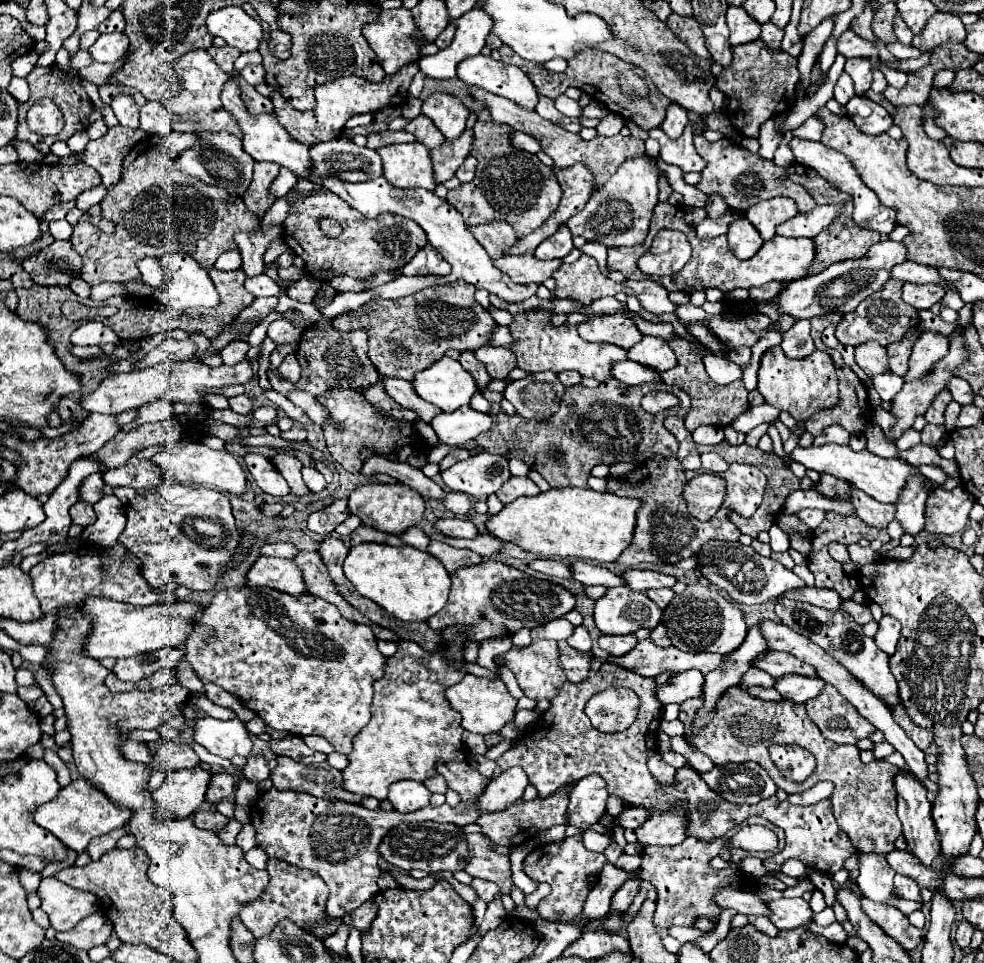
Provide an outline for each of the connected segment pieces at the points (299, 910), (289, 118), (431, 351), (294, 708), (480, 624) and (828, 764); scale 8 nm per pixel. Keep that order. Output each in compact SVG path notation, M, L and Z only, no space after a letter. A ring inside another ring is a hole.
M269 859L267 871L269 871L271 881L269 881L269 887L265 889L265 895L261 895L261 899L245 905L239 911L241 921L245 923L245 927L249 927L251 933L253 931L257 933L255 935L257 939L269 935L273 931L273 927L279 923L279 919L283 919L283 917L301 925L301 929L323 921L325 903L327 903L327 897L329 897L329 887L317 873L297 869L297 867L293 867L285 861L279 861L279 859Z
M411 63L409 67L401 67L401 71L397 71L397 75L387 75L381 83L371 83L371 81L365 81L365 79L355 77L355 75L337 77L333 81L321 83L315 91L315 101L317 103L311 111L293 109L279 91L275 91L270 99L274 105L279 123L283 127L287 127L287 133L293 139L297 139L299 143L313 145L313 143L321 143L321 141L329 141L333 137L339 137L343 127L345 127L345 121L351 119L353 115L375 113L375 111L381 111L381 109L387 109L387 107L401 105L401 101L409 93L411 79L417 75L417 71L419 71L417 63Z
M459 279L453 283L427 287L403 299L391 299L391 301L373 299L357 311L349 311L335 317L333 327L337 331L343 331L343 329L367 331L369 335L367 355L377 367L377 373L413 381L415 373L439 361L447 349L475 351L479 347L489 345L489 339L497 323L491 317L491 313L475 301L475 291L477 289L471 283L465 283ZM401 349L409 349L409 357L403 353L397 353Z
M233 587L233 589L219 591L213 597L211 605L203 611L201 623L205 627L205 631L201 631L201 635L207 633L209 643L201 643L201 639L189 639L185 661L195 669L197 677L203 683L215 683L215 685L223 687L225 691L229 691L231 695L239 697L251 711L255 711L273 729L281 729L281 731L287 731L287 733L299 735L299 737L303 737L303 735L325 737L335 747L335 751L343 753L343 755L349 755L353 751L353 737L361 731L361 727L365 723L369 723L369 705L371 705L371 697L373 697L373 683L385 675L385 661L387 661L387 657L377 651L377 645L375 645L377 641L375 641L375 635L373 635L369 625L343 619L339 615L337 607L333 607L331 603L327 603L327 601L323 601L311 593L287 595L283 591L273 591L267 587L265 589L263 587Z
M483 561L477 565L467 565L457 569L451 577L451 591L447 605L429 619L429 627L441 631L453 623L465 623L475 627L473 641L485 641L493 637L509 637L519 629L535 629L553 619L563 617L575 607L577 597L551 581L533 579L531 575L509 567L499 561Z
M731 687L725 693L725 699L717 703L717 715L705 731L699 735L691 735L691 723L695 719L695 711L701 707L701 699L689 699L681 703L679 719L685 723L685 737L691 737L693 745L701 753L705 753L715 765L727 763L759 763L775 785L787 793L801 793L813 787L817 781L833 781L835 789L831 795L833 815L837 825L849 835L851 843L863 853L889 853L893 849L895 839L901 835L901 821L897 819L897 791L893 779L897 777L899 767L887 763L885 759L873 759L865 765L859 759L859 749L855 745L837 745L821 735L817 725L809 719L805 705L793 701L761 701L739 687ZM773 743L797 743L809 749L817 759L815 773L807 779L805 785L793 785L781 775L777 775L775 765L767 755L767 747Z

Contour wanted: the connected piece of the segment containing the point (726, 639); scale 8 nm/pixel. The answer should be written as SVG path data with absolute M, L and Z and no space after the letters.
M689 585L685 593L675 595L673 603L663 611L663 623L669 631L671 643L681 651L711 651L711 653L731 653L735 651L745 635L747 625L743 613L727 601L717 589L703 585Z

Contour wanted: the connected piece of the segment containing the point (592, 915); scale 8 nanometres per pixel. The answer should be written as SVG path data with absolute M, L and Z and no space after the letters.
M599 881L595 885L595 889L589 893L589 899L585 901L585 915L581 915L581 919L599 919L601 915L609 913L611 895L615 891L617 891L617 887L607 887Z

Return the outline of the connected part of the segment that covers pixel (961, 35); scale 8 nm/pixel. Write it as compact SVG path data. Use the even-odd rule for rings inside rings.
M937 11L921 31L921 35L915 35L913 45L921 51L933 51L941 43L963 43L967 37L965 25L961 17L953 13L941 13Z

